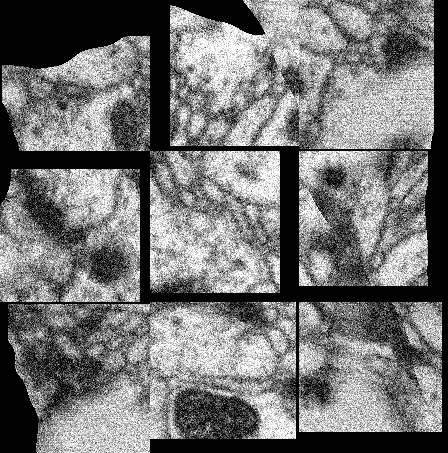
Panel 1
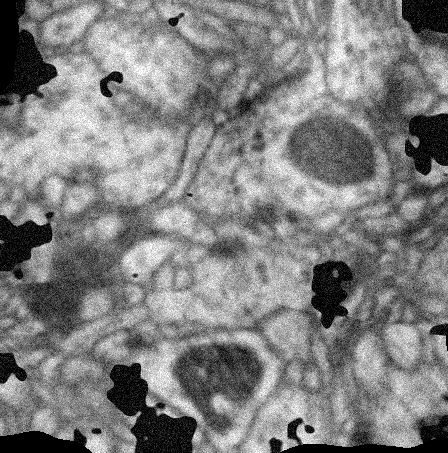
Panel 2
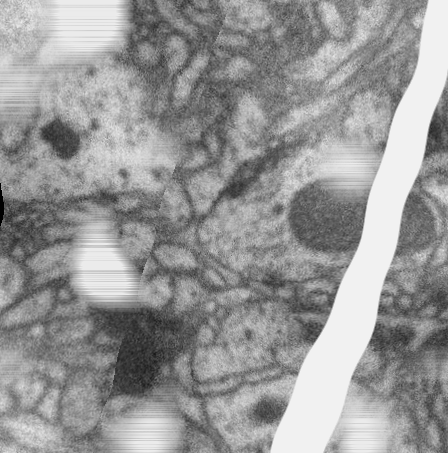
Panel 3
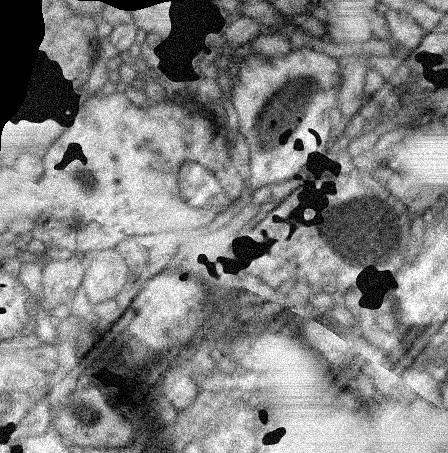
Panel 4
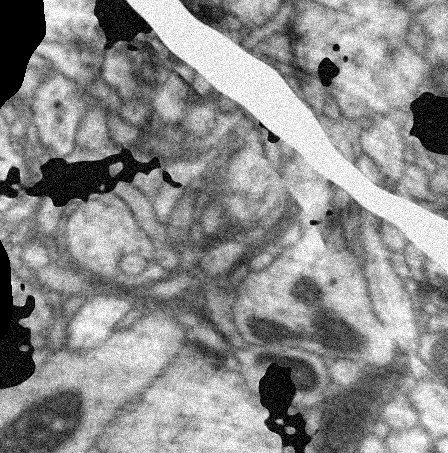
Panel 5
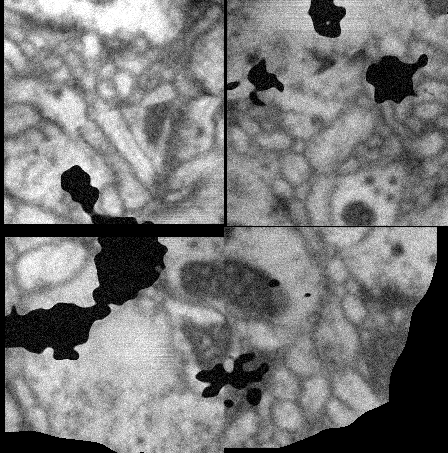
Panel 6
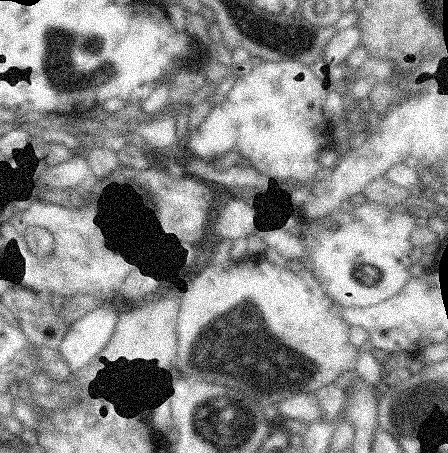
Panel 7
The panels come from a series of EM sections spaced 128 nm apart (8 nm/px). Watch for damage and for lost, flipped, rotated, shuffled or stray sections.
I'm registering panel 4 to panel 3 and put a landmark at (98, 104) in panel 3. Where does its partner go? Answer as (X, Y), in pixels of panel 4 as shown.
(122, 152)

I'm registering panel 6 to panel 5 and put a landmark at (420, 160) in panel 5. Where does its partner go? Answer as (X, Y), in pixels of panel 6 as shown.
(368, 174)

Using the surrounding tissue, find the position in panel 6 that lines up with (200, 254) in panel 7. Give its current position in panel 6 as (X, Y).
(179, 192)

